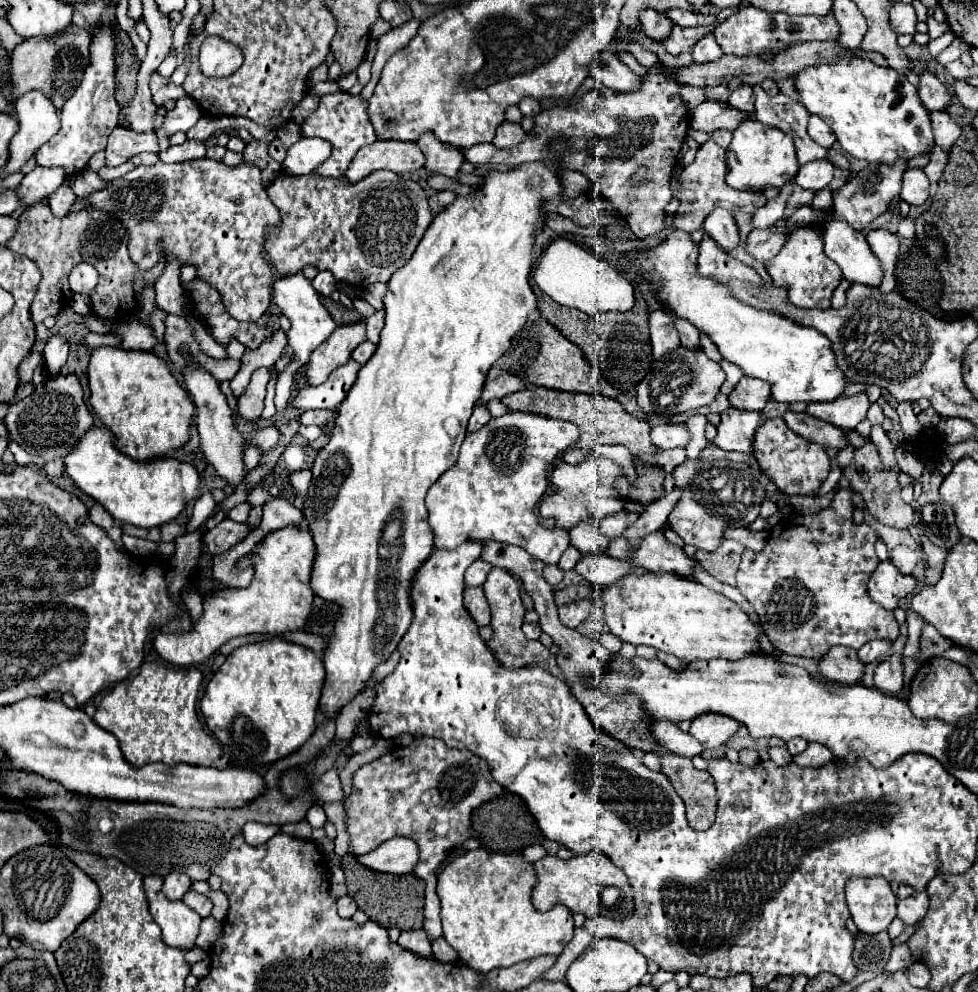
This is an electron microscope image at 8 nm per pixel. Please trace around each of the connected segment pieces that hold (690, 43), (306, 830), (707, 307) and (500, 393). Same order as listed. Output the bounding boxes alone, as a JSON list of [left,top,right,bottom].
[[663,24,717,54],[279,820,311,840],[637,230,849,402],[481,364,525,404]]

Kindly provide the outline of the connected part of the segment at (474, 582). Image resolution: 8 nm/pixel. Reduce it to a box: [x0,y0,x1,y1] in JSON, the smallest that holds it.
[465,560,493,586]

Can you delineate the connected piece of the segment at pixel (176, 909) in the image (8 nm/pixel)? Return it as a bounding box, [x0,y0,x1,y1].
[145,876,201,950]

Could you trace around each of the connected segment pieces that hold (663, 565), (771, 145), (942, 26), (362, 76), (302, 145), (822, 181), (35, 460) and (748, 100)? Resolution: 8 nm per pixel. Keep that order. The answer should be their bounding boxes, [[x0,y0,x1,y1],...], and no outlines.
[[607,530,693,576],[727,120,799,190],[926,16,950,39],[357,40,376,86],[283,138,333,176],[795,160,835,190],[8,441,45,468],[727,84,755,112]]

